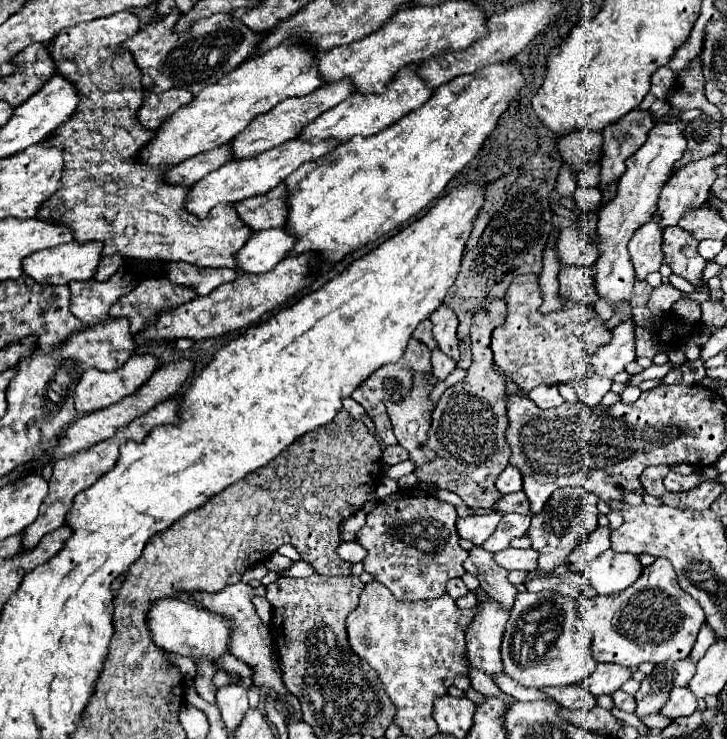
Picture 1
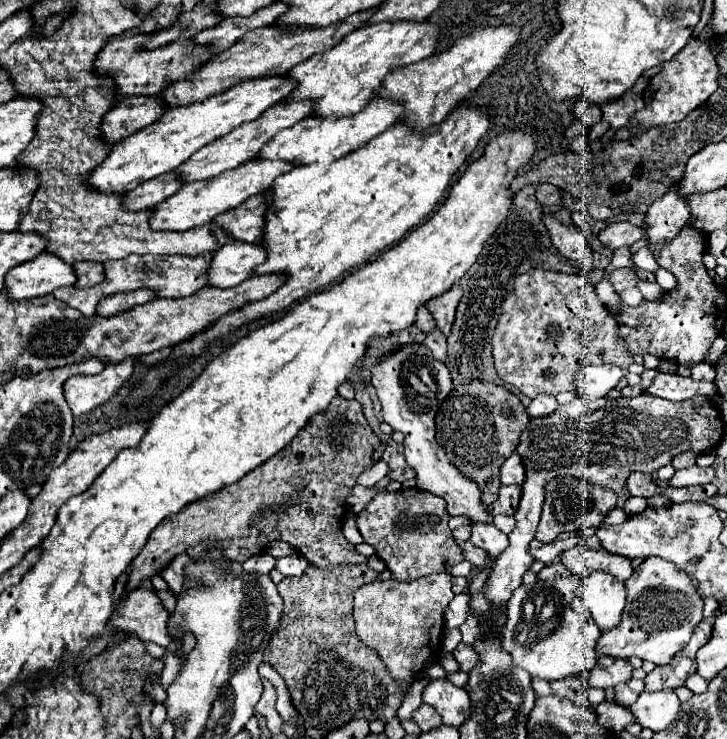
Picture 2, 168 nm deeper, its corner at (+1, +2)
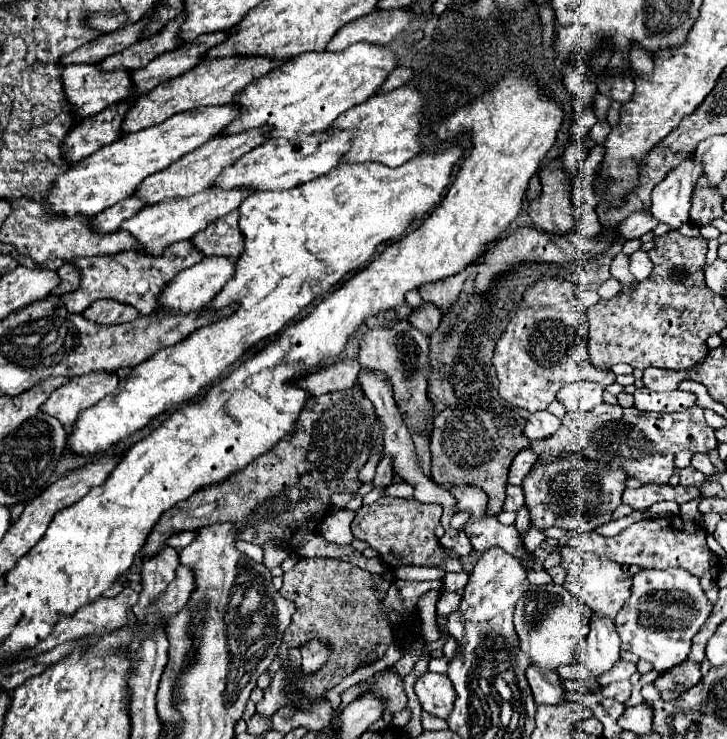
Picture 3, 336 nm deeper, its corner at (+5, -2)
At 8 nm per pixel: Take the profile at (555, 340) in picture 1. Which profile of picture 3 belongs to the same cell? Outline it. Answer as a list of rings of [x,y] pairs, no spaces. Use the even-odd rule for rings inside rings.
[[[541,279],[529,287],[523,301],[497,341],[493,365],[499,379],[499,395],[529,413],[543,411],[557,391],[575,381],[593,381],[603,387],[615,381],[609,369],[593,367],[589,361],[587,339],[589,323],[585,307],[575,297],[577,285],[563,279]]]

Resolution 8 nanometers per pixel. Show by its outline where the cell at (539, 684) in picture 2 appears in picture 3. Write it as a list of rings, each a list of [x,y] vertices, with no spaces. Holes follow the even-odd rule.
[[[537,665],[527,667],[527,681],[537,705],[561,705],[565,689],[555,671],[539,671]]]

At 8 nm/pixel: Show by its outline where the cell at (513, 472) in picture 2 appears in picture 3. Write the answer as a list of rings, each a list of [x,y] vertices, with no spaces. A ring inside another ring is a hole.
[[[523,449],[511,463],[511,471],[509,471],[509,483],[511,485],[521,485],[525,475],[531,471],[533,463],[537,461],[537,455],[531,449]]]

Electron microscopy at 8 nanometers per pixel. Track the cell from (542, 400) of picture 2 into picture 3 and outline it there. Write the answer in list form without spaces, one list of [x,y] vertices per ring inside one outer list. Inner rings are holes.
[[[537,411],[537,413],[531,413],[527,425],[523,427],[523,435],[529,441],[547,439],[559,429],[559,425],[561,425],[561,421],[555,415],[551,415],[549,411]]]

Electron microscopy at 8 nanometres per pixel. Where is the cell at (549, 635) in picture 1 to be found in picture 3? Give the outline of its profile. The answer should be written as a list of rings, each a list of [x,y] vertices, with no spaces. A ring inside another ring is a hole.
[[[549,583],[531,587],[515,607],[515,631],[521,641],[521,651],[529,655],[541,671],[557,669],[559,665],[571,665],[577,645],[587,637],[591,623],[591,609],[579,603],[565,587]]]

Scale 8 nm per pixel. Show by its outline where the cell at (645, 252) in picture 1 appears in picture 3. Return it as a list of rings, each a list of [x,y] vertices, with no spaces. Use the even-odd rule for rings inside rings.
[[[693,157],[671,169],[651,193],[651,213],[655,219],[667,223],[671,229],[679,229],[683,223],[687,223],[691,209],[691,191],[701,175],[703,167],[701,163],[695,163]]]

